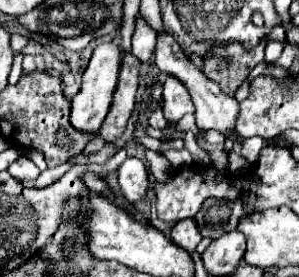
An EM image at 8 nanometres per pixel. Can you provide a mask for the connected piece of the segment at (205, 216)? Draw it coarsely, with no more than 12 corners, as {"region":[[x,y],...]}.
{"region":[[209,198],[195,214],[203,238],[237,228],[239,200]]}

